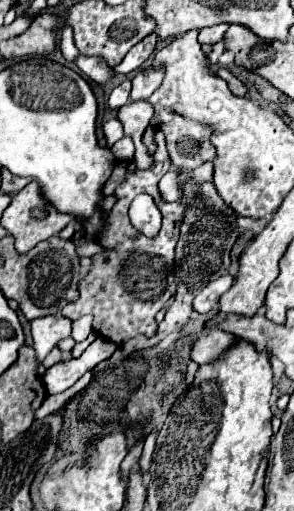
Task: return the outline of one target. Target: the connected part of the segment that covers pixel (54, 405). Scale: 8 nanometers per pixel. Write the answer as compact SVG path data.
M92 371L88 372L84 378L80 378L80 382L74 386L74 388L70 388L70 390L66 390L66 392L60 392L60 394L52 394L52 396L48 396L46 400L44 400L44 404L42 404L42 408L36 412L38 416L36 418L44 418L44 416L48 416L48 414L54 414L54 412L58 412L74 394L78 394L82 388L86 388L88 386L88 382L92 380Z

